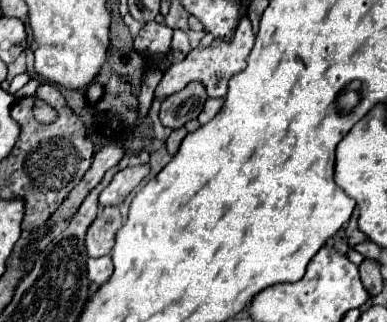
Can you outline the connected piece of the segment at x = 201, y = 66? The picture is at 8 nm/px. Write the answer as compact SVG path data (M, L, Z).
M243 17L241 23L239 23L239 27L237 27L237 31L235 31L235 37L231 39L231 43L213 41L213 45L203 47L203 49L197 47L183 61L173 63L163 73L163 79L161 79L159 87L155 89L155 99L167 99L169 95L181 91L191 81L203 83L209 97L225 97L225 93L227 93L227 81L235 73L239 73L239 71L243 71L247 67L247 57L249 57L249 53L253 49L253 41L255 41L255 33L251 31L251 23L249 23L247 17Z

